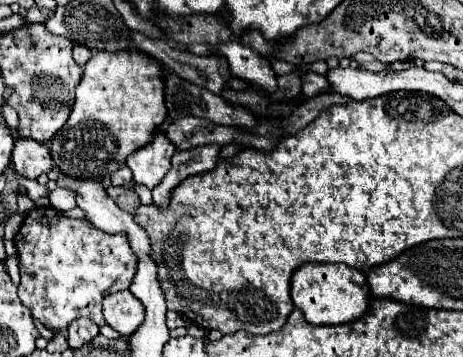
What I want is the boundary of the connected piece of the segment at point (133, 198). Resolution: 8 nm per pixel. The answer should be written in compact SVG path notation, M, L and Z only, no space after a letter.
M110 186L106 189L107 195L111 197L111 199L115 199L117 203L119 203L119 209L123 209L123 211L127 211L127 213L133 213L141 203L139 203L139 197L137 197L137 193L129 187L113 187Z

